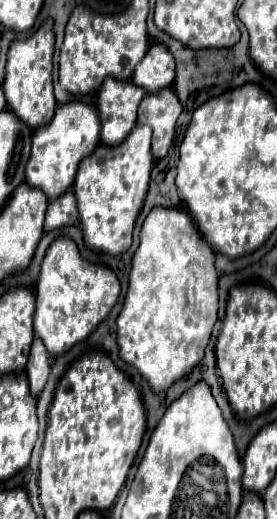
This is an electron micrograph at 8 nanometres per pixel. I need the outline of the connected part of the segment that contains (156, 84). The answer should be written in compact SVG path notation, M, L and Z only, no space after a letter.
M152 44L144 60L136 66L132 82L146 92L156 92L164 86L172 86L174 76L174 56L164 44Z

